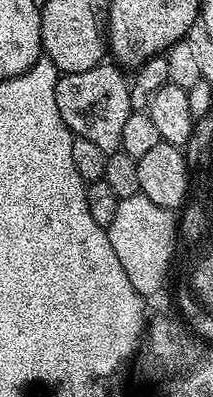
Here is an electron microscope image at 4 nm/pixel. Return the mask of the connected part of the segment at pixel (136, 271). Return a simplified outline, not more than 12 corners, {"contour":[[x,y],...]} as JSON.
{"contour":[[123,197],[108,238],[142,291],[162,283],[175,212]]}

